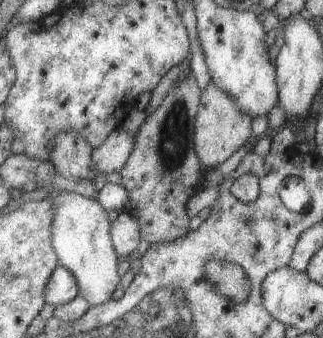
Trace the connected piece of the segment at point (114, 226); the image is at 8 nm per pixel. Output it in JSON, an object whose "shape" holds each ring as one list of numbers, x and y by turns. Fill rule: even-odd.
{"shape":[[127,212,117,214,116,219,110,222,110,238,119,258,130,259,136,255,136,246,140,242,139,230,136,218]]}

